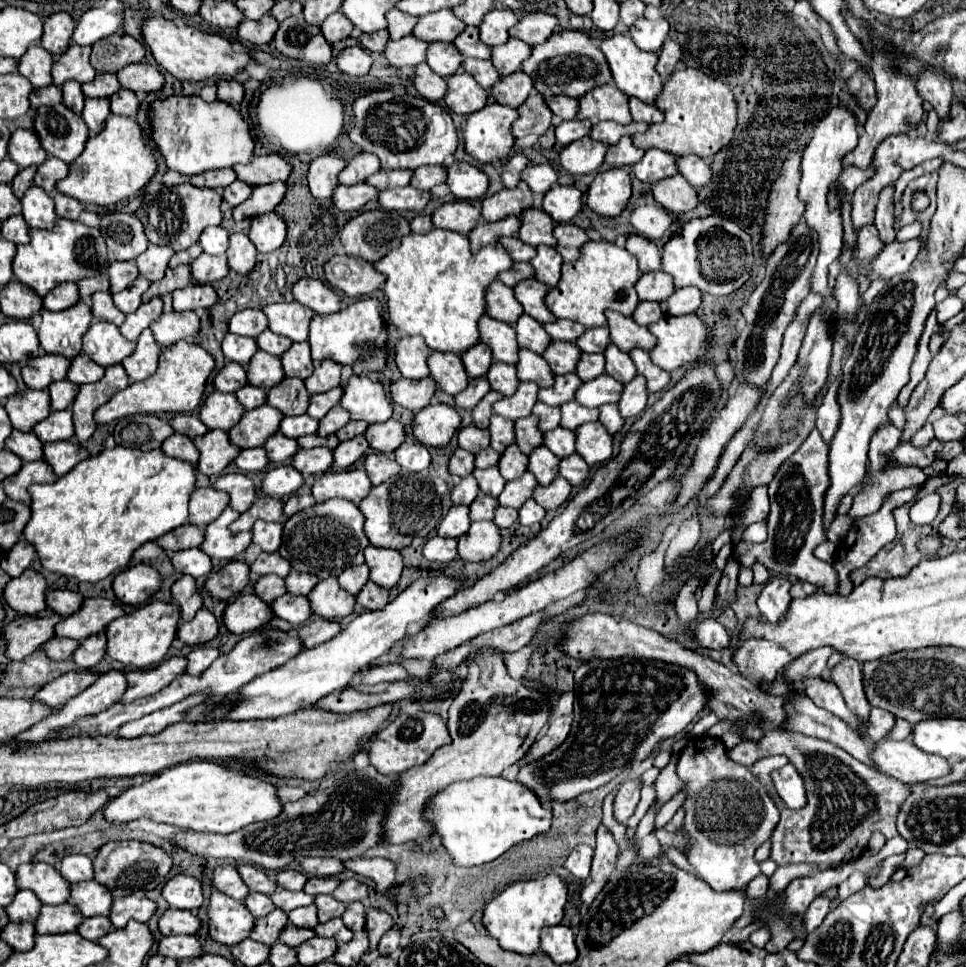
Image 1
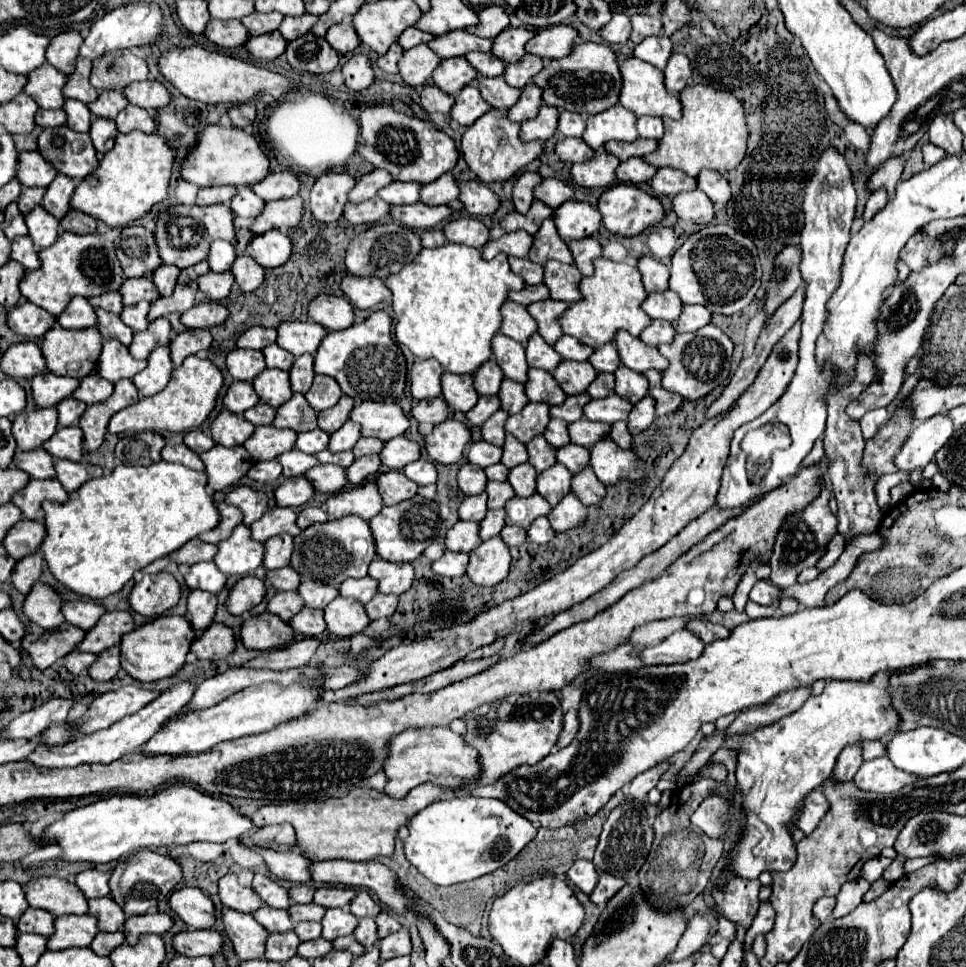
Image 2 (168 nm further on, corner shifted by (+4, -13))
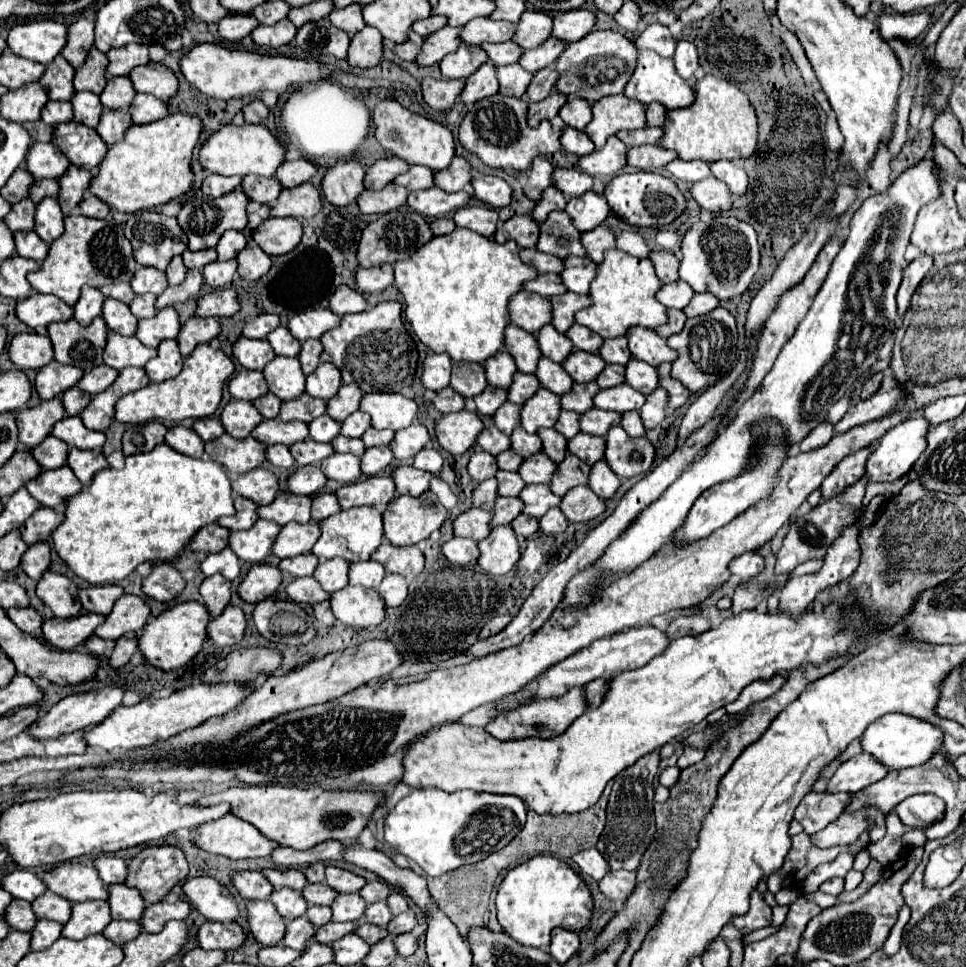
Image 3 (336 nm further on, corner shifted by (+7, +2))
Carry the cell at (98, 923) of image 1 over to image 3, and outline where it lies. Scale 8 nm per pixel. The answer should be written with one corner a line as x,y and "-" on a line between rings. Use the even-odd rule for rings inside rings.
113,920
107,924
103,936
109,938
111,942
115,942
117,946
123,946
125,942
133,940
137,936
137,932
141,932
141,924
133,922
133,920

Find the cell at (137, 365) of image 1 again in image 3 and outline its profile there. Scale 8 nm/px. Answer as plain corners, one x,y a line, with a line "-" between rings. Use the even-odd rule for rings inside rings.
163,340
157,348
157,356
149,360
149,364
145,364
145,372
151,378
151,382
163,382
177,376
177,372
181,372
181,366
183,358
179,354
177,342

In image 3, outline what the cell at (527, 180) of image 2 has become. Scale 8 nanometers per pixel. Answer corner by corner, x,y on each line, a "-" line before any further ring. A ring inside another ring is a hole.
547,158
533,160
533,166
529,170
529,182
523,190
525,196
531,200
539,200
541,192
551,186
551,176
553,176
553,166

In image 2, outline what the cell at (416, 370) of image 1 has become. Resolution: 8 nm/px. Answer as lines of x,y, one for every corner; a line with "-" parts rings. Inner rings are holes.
436,359
416,361
410,371
410,391
414,399
434,399
442,395
440,375
444,373
444,367

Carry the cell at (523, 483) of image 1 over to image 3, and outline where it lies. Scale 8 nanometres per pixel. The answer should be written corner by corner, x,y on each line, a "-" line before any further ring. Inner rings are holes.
547,484
525,486
519,492
519,498
523,500
523,514
533,516
533,518
541,518
549,508
553,508
561,502
561,498
555,496

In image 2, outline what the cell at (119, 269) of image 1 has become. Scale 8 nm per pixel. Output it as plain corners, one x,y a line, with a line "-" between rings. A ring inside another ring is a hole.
126,279
124,287
120,287
120,293
124,297
124,305
136,305
140,301
156,301
160,297
156,285
152,279

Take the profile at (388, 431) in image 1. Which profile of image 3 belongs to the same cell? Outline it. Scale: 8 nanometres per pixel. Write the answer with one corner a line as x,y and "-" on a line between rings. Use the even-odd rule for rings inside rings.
411,424
409,428
395,432
393,442
389,444
391,452
395,458
399,458
401,462
409,462
421,448
425,448
429,444
429,432
423,424

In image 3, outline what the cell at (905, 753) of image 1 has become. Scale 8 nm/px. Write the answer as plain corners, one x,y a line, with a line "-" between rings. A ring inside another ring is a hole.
863,752
859,756
853,756
851,760
845,760
833,778
827,784
827,792
859,792
861,788
885,778
889,768
883,764
877,764
873,756
865,756

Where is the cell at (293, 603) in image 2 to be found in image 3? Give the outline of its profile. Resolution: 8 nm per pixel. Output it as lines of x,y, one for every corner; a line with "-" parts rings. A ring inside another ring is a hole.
293,578
285,586
285,594
297,604
317,604
329,598
329,592
325,592
315,578

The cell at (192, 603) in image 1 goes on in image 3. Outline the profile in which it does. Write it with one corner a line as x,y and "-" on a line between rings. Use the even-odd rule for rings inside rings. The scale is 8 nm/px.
207,576
203,584
199,586
203,604
209,608
209,614
215,618
223,612
223,608
229,604
231,598
231,582
225,580
223,576

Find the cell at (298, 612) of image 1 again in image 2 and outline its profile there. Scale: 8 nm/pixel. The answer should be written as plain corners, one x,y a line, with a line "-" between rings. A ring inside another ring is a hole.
304,607
292,621
292,627
296,627
298,633
316,637
326,631
326,621
324,621
324,611
320,609
308,609

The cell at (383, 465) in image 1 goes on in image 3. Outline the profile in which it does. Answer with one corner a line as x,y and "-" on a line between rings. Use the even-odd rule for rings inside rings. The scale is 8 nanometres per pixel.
397,466
393,470
393,482
397,484
397,494
419,496
429,488
431,478
433,478
433,474
421,472
413,466

